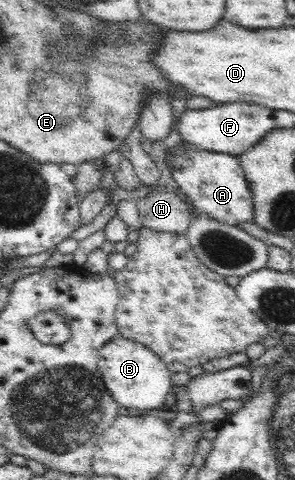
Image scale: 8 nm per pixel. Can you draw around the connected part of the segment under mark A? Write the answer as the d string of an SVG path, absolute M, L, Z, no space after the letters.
M186 143L171 147L166 154L172 177L197 211L236 227L253 221L253 195L237 156L198 150Z

